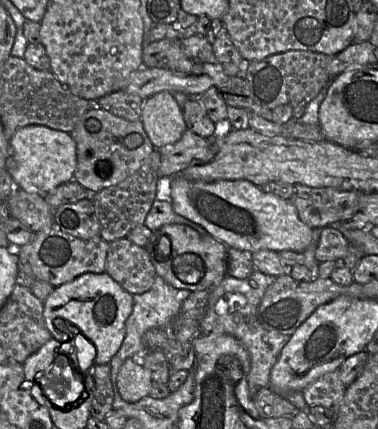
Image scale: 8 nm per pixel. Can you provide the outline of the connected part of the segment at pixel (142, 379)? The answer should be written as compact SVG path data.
M129 358L120 367L116 384L121 397L127 402L135 403L149 396L152 378L140 359Z

